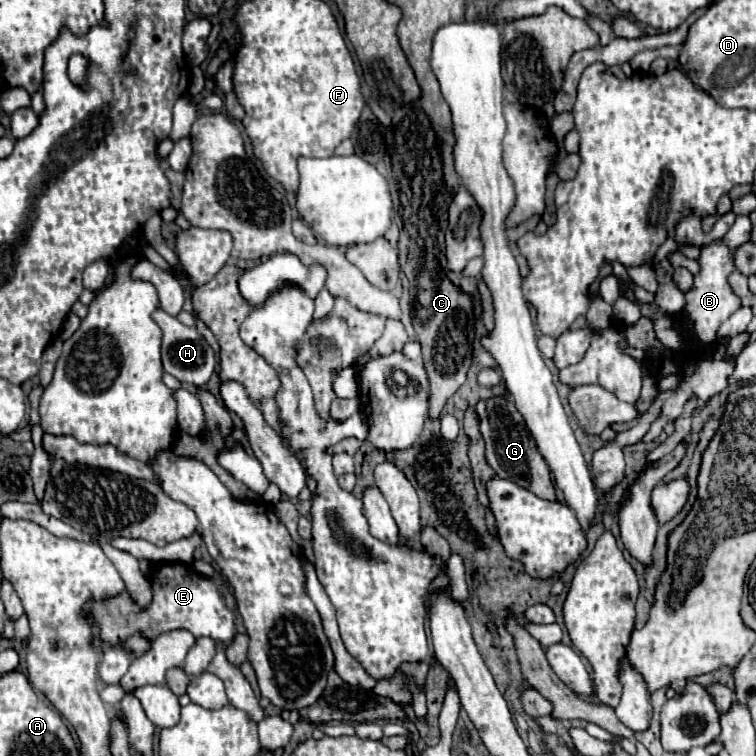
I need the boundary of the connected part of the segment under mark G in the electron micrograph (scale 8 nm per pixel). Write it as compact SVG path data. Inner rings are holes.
M502 395L498 397L490 397L486 401L486 411L488 411L488 421L492 431L482 431L482 437L486 441L486 459L488 465L500 475L500 477L508 477L514 479L518 485L526 487L528 491L536 493L542 499L556 499L554 495L554 483L550 479L550 469L544 461L544 457L540 455L536 441L532 439L524 417L520 415L518 407L514 405L512 399L506 399Z

